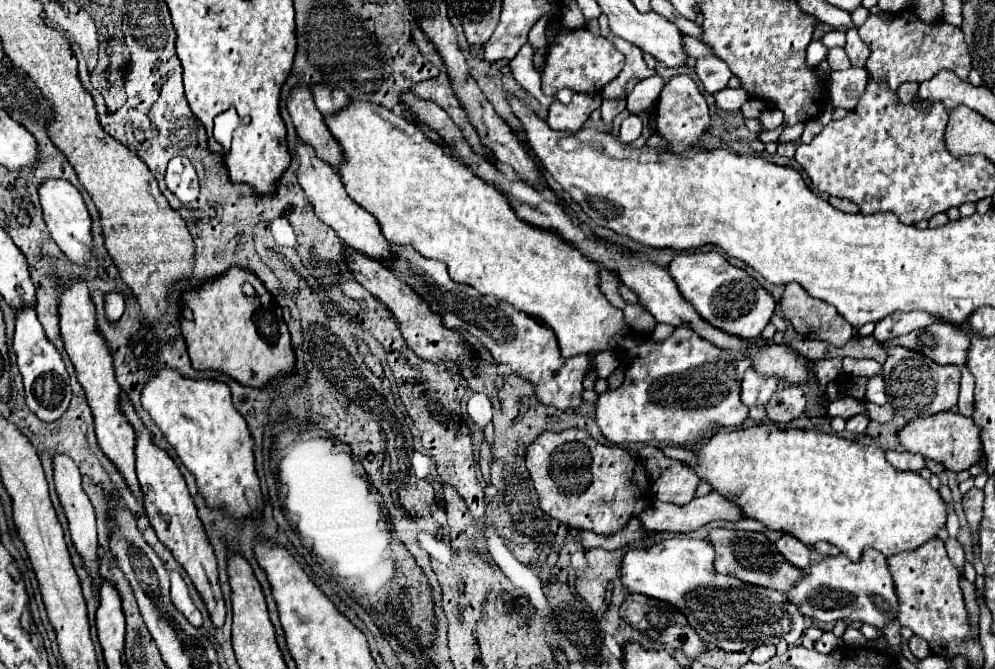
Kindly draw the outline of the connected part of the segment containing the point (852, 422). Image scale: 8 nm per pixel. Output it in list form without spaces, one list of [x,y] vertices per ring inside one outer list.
[[[854,415],[854,417],[846,419],[846,429],[848,429],[850,433],[860,435],[860,433],[864,433],[864,429],[866,429],[868,421],[870,421],[870,419],[868,419],[866,415]]]

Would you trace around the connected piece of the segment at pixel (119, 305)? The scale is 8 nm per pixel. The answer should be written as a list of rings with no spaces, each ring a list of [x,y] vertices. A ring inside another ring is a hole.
[[[108,293],[106,295],[106,315],[110,321],[118,321],[124,313],[124,297],[122,293]]]

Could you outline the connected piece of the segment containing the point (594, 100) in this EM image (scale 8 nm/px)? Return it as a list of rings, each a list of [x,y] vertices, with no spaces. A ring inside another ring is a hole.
[[[574,95],[568,105],[554,101],[550,105],[550,113],[546,121],[552,129],[576,133],[584,127],[584,121],[588,119],[590,111],[598,109],[600,103],[602,103],[600,95]]]

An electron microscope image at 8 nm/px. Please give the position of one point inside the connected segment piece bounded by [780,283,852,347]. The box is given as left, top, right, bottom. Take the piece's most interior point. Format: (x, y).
(814, 320)

